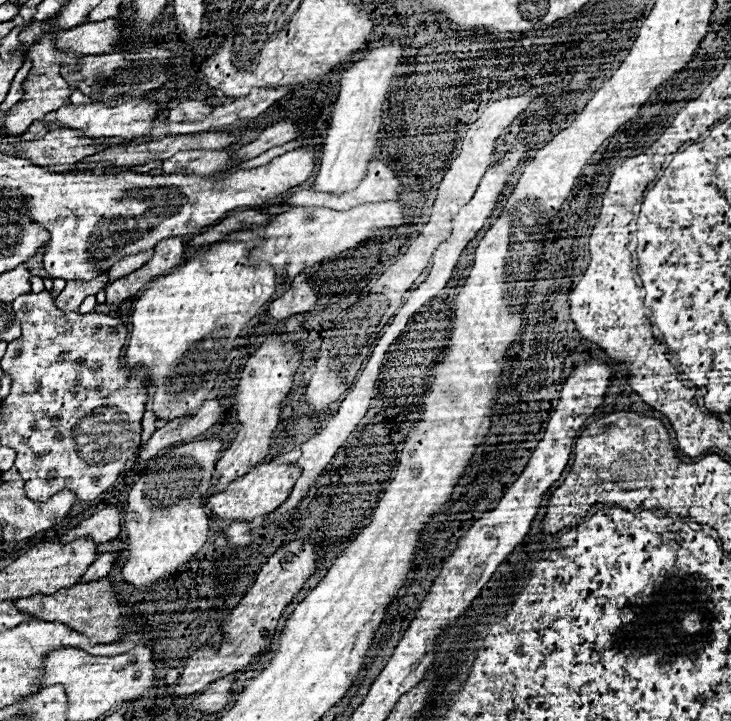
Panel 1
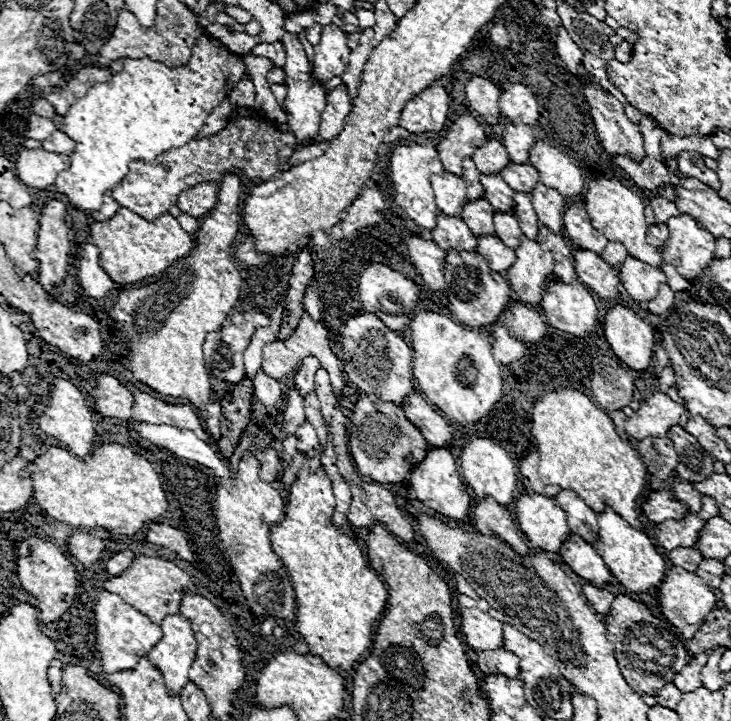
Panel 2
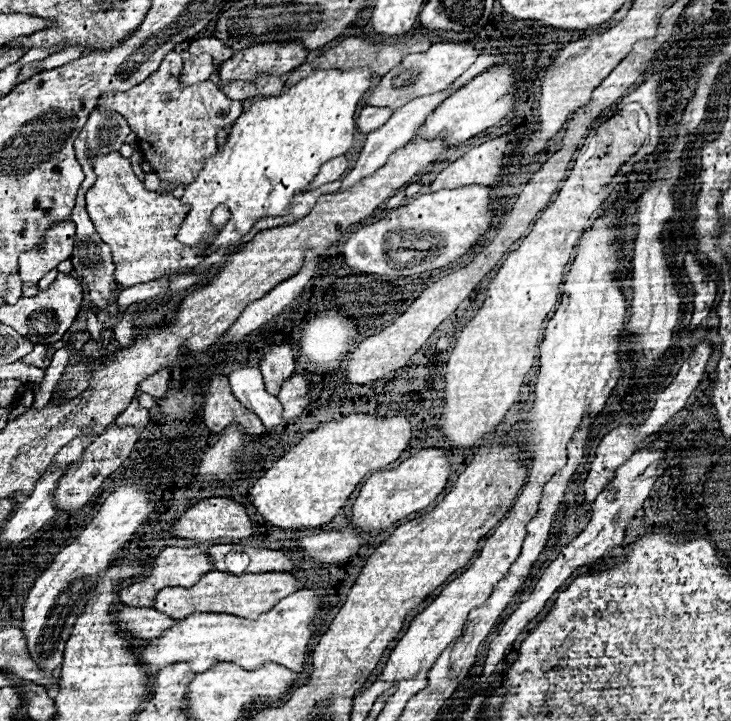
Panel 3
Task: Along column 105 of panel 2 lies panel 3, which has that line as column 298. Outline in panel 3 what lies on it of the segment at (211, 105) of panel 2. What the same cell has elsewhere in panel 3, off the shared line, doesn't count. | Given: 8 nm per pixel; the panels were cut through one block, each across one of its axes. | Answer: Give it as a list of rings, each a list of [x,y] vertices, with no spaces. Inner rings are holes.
[[[318,70],[308,78],[294,84],[286,94],[266,96],[256,100],[242,116],[232,124],[232,130],[226,136],[226,144],[210,160],[206,160],[204,170],[194,182],[186,186],[182,196],[184,204],[190,204],[190,212],[178,228],[178,240],[186,246],[206,244],[206,252],[218,252],[220,248],[238,246],[242,236],[252,230],[252,226],[268,216],[286,216],[292,208],[292,198],[308,188],[308,184],[320,172],[320,166],[340,154],[346,154],[354,140],[354,114],[360,98],[366,90],[372,88],[372,76],[368,70]],[[220,204],[226,204],[230,210],[230,220],[224,228],[216,228],[210,222],[212,210]]]

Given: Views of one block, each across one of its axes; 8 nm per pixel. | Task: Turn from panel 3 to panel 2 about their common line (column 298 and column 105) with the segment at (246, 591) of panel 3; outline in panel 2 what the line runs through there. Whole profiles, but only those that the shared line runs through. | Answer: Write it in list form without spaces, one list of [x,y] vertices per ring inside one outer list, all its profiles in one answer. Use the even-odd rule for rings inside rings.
[[[136,556],[132,566],[124,574],[108,578],[104,582],[104,588],[108,592],[114,592],[114,594],[122,596],[128,604],[132,604],[144,616],[148,616],[150,620],[154,620],[158,624],[162,622],[164,616],[178,614],[184,590],[198,592],[198,588],[194,588],[192,578],[184,570],[180,570],[176,564],[172,564],[168,560],[162,560],[162,558],[150,558],[150,556]]]

